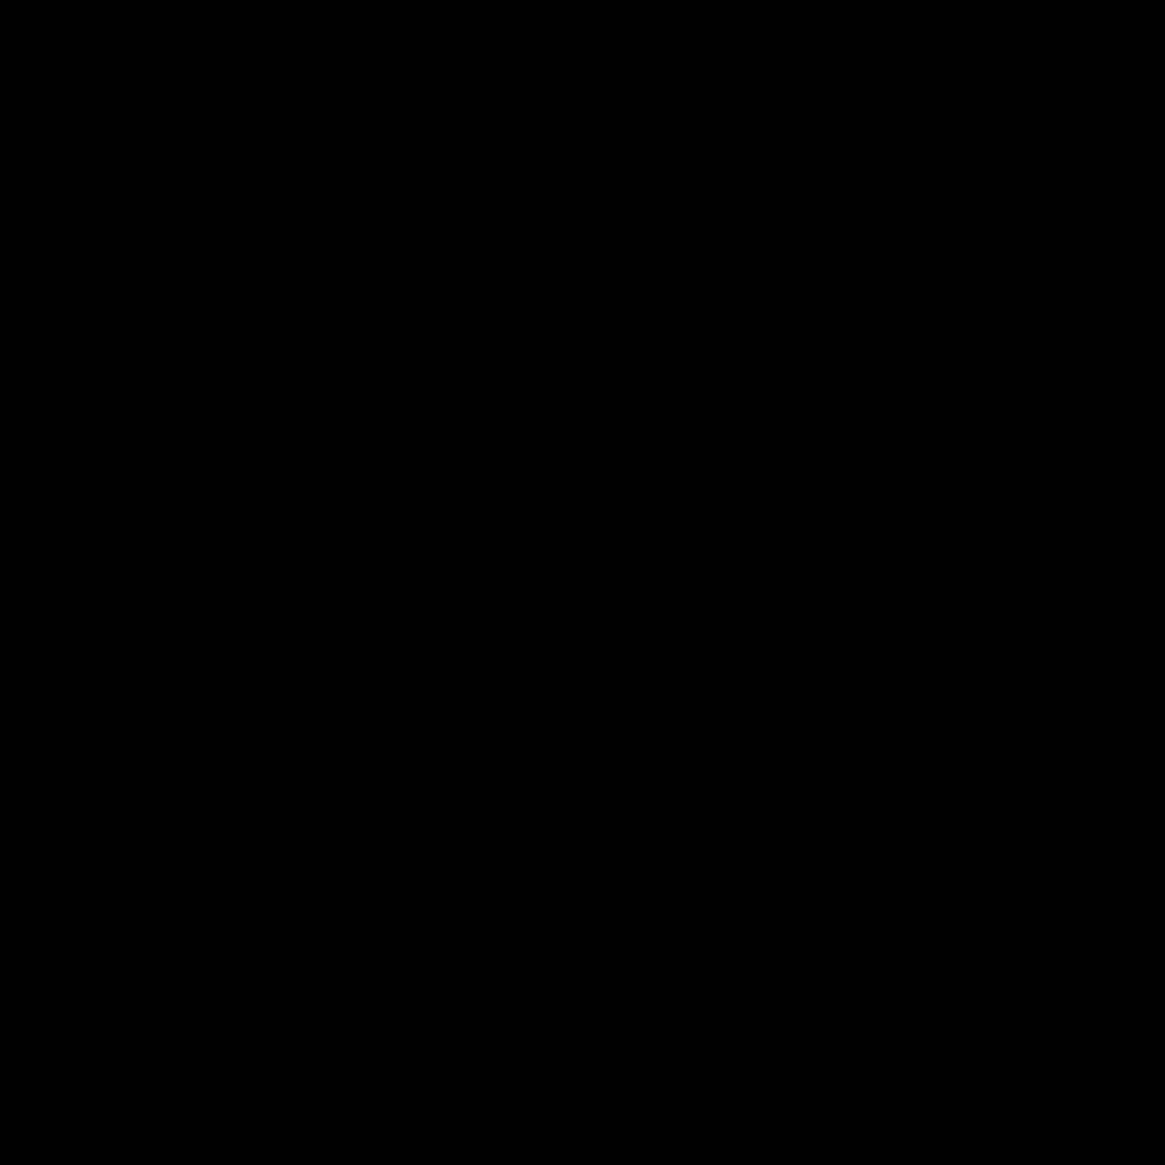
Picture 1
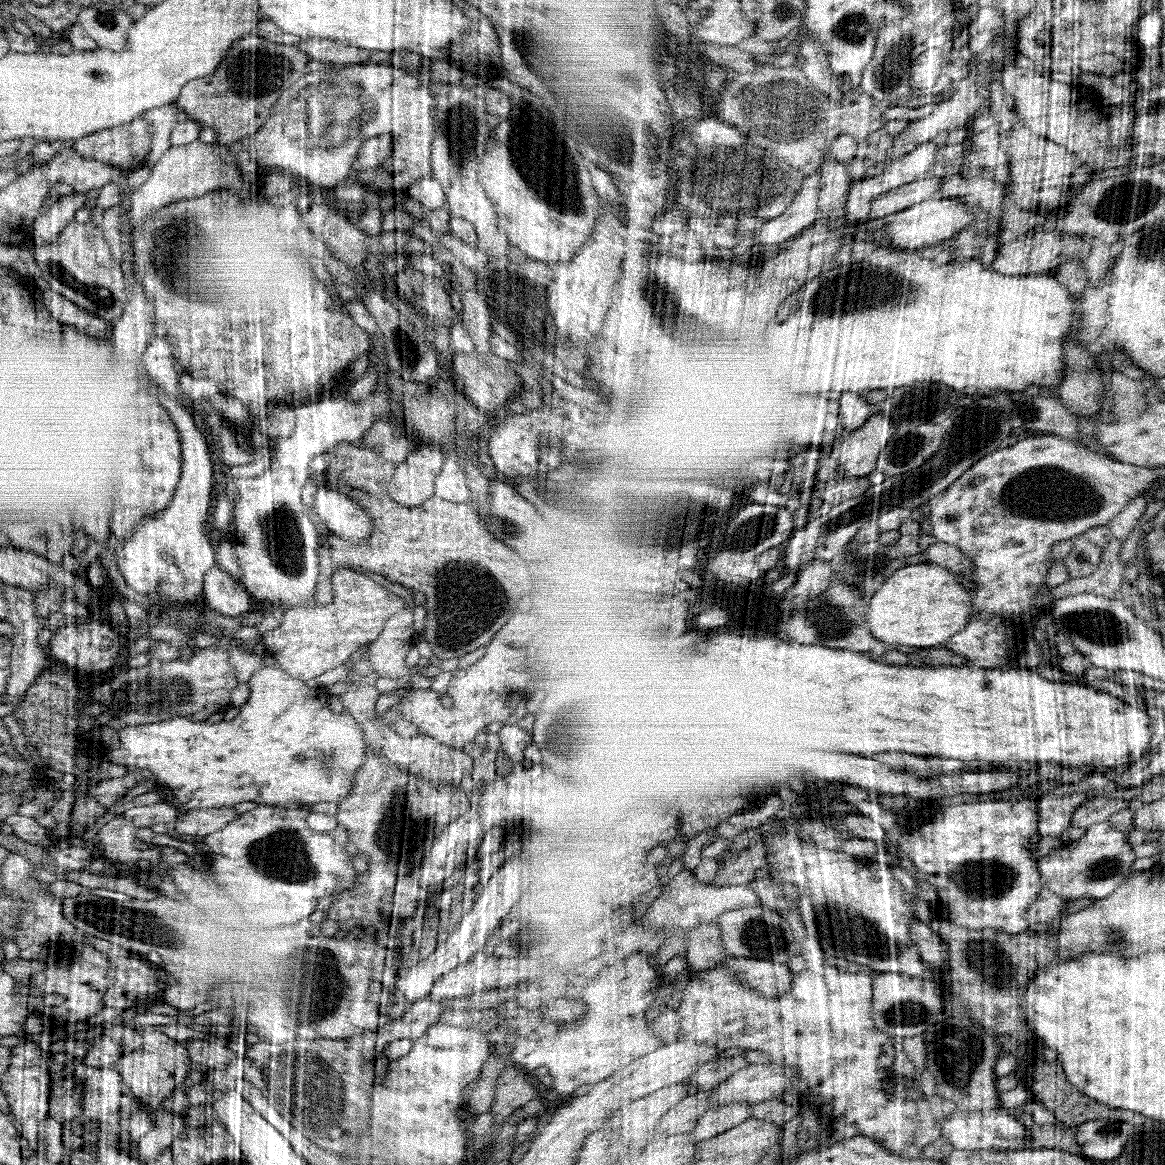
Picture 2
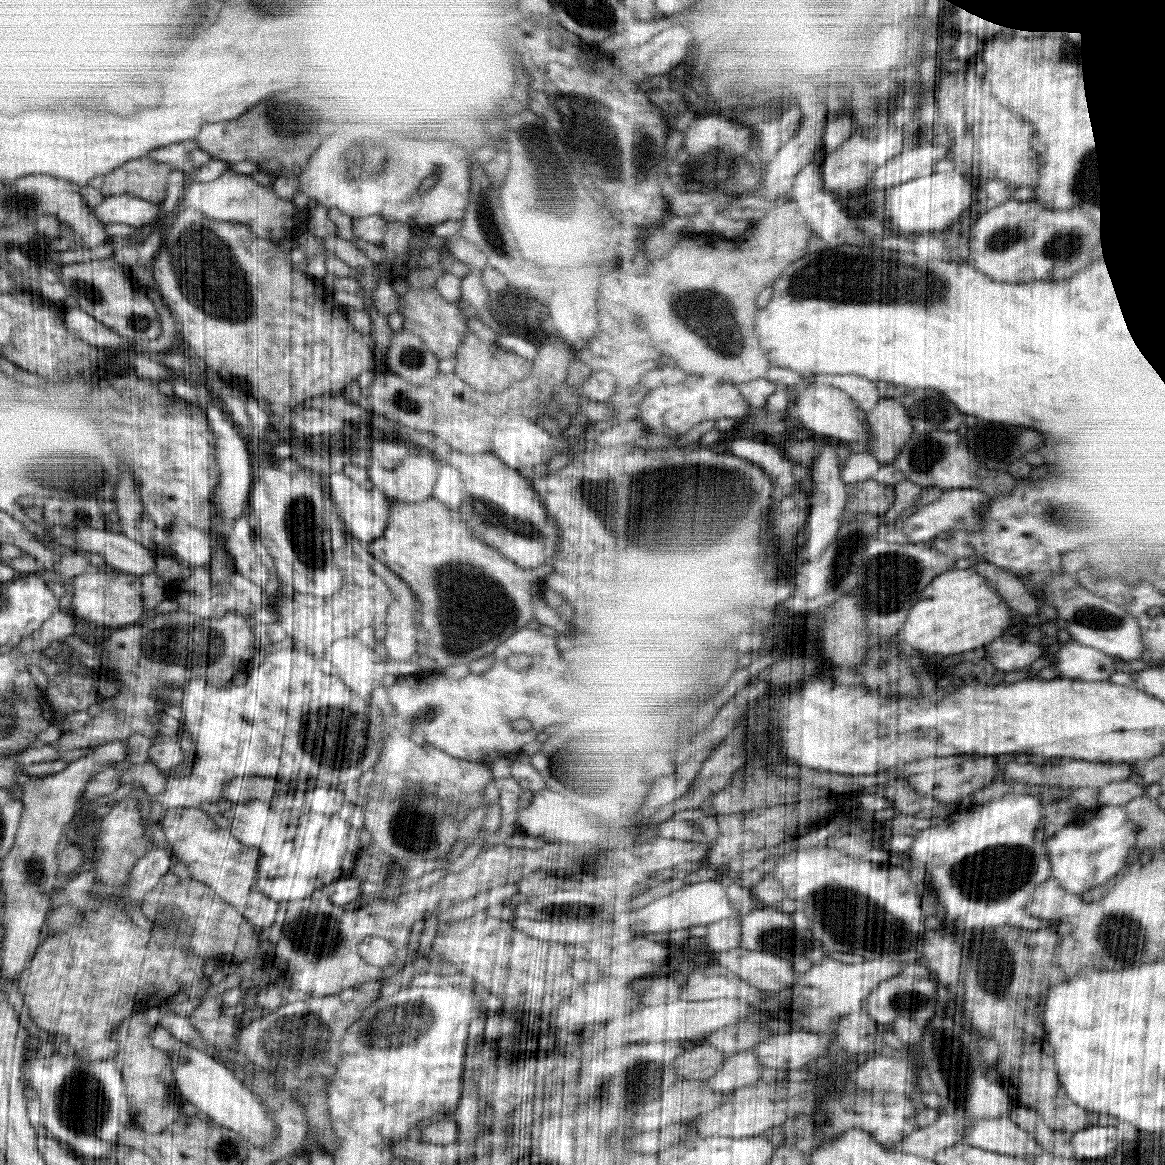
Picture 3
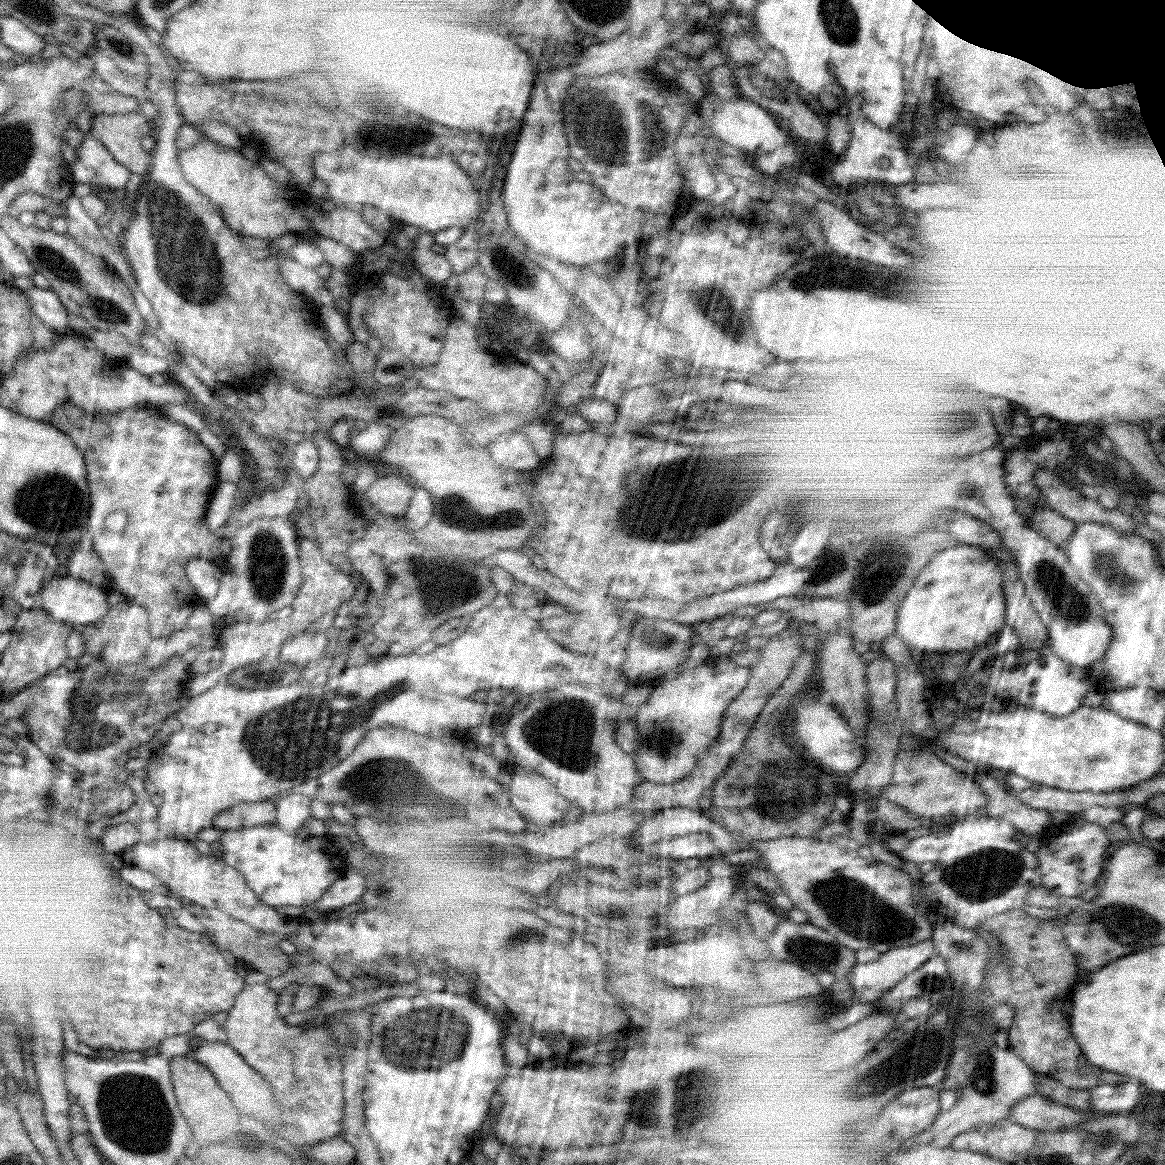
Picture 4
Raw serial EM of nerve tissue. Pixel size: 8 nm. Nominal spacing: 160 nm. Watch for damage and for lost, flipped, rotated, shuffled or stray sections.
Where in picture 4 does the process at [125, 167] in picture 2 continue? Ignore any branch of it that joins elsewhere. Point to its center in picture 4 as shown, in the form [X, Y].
[120, 135]

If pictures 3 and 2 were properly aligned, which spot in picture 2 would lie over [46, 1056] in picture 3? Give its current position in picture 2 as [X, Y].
[62, 1048]

